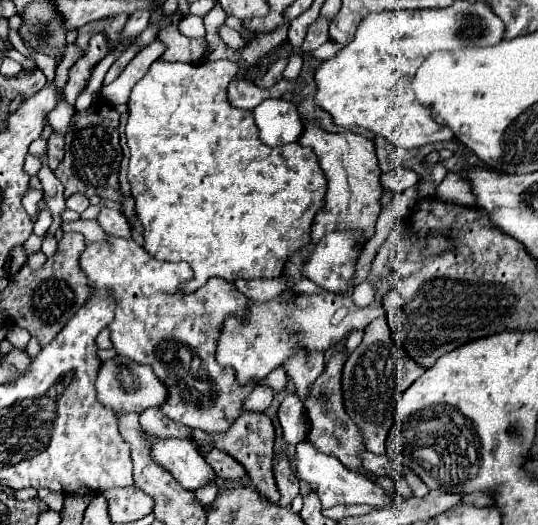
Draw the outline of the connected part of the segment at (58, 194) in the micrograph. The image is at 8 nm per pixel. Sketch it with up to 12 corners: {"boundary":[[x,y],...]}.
{"boundary":[[42,165],[38,179],[44,199],[52,211],[52,227],[60,227],[60,213],[66,209],[64,187],[56,175]]}

